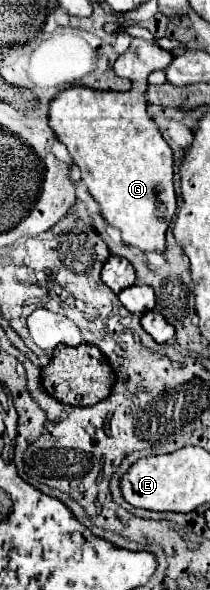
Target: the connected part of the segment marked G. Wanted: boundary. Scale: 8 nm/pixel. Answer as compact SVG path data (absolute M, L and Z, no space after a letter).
M132 39L126 53L122 53L113 65L117 76L132 82L130 91L92 91L84 85L70 85L50 101L48 109L48 125L68 147L74 165L78 165L82 173L82 181L100 205L102 217L120 229L124 243L140 251L156 253L166 249L166 229L176 211L172 185L174 159L172 149L148 115L145 98L150 71L168 67L172 59L174 55L158 45Z

